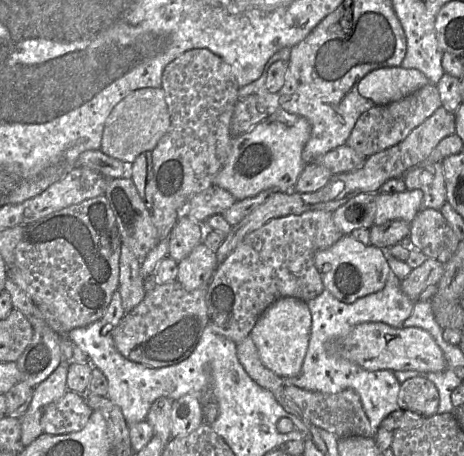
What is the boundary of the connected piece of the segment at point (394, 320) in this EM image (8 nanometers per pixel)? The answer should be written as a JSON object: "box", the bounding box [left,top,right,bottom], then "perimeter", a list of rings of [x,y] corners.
{"box":[283,275,414,431],"perimeter":[[[390,275],[385,287],[369,296],[346,304],[336,299],[326,288],[316,298],[306,302],[312,316],[309,344],[303,361],[301,373],[296,377],[283,379],[285,386],[295,386],[307,391],[336,394],[345,389],[354,390],[374,431],[391,412],[399,409],[397,404],[400,381],[394,371],[370,371],[349,361],[335,351],[335,345],[345,339],[361,323],[384,323],[391,327],[402,328],[410,317],[414,302],[401,289],[401,280]]]}

